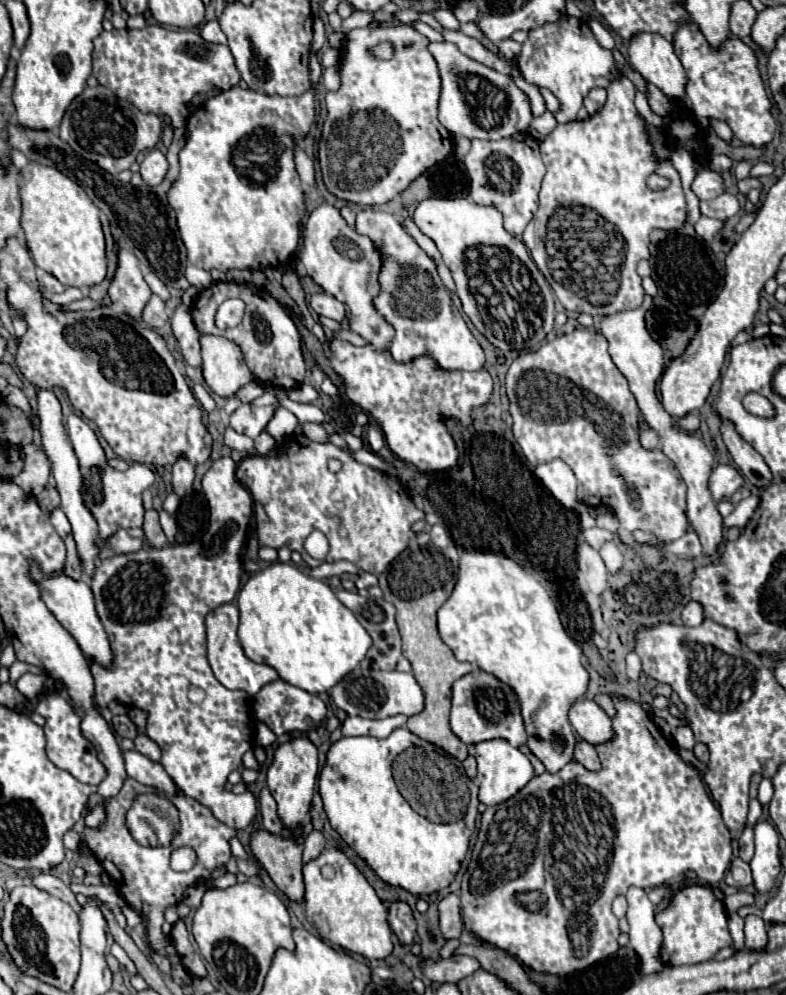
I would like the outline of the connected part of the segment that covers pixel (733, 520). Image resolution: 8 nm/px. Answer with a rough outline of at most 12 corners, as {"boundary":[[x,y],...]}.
{"boundary":[[755,495],[735,505],[733,513],[725,517],[725,527],[747,525],[759,505]]}

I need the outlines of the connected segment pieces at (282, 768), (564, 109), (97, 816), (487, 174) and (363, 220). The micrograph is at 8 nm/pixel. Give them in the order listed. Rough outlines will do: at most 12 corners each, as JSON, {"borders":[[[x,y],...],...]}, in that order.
{"borders":[[[297,735],[275,749],[267,787],[285,827],[309,813],[317,747]],[[569,17],[529,31],[515,65],[559,99],[557,123],[619,77],[611,51]],[[97,805],[87,813],[85,825],[99,827],[105,819],[105,807]],[[529,137],[473,139],[471,199],[519,237],[545,175]],[[371,207],[393,359],[479,371],[485,353],[431,257]]]}

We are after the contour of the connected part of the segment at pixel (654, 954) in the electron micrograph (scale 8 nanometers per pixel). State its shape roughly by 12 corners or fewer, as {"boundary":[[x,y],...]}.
{"boundary":[[639,887],[627,891],[631,947],[645,975],[661,971],[655,905]]}

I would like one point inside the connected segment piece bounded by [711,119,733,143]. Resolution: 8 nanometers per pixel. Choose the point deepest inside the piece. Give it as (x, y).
(721, 129)

